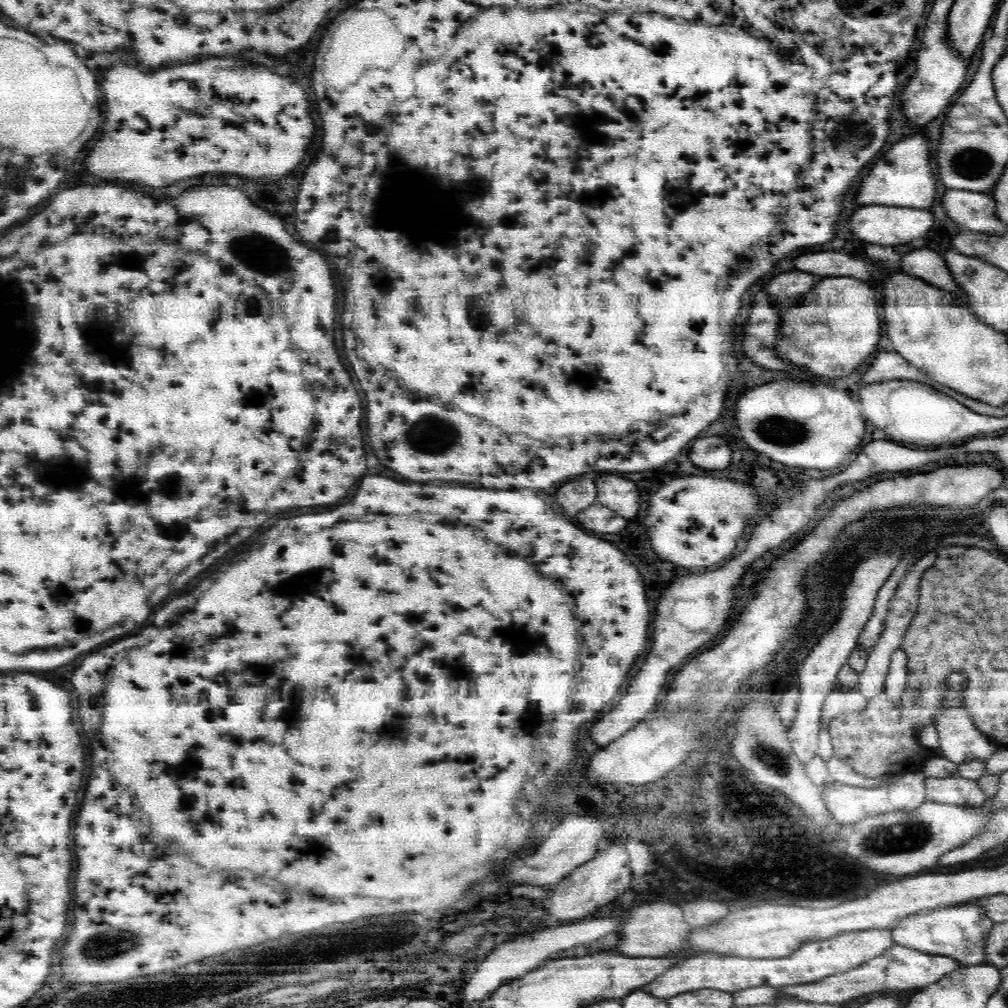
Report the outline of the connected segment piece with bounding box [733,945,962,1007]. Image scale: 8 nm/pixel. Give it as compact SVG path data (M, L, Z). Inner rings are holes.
M895 945L890 949L890 951L884 952L882 956L876 956L870 963L863 964L862 967L856 967L840 975L832 975L830 978L819 980L816 983L784 988L750 987L743 991L736 991L733 1005L738 1007L756 1004L768 1005L773 1004L773 1000L778 995L790 995L790 997L799 997L799 1000L830 1001L832 1004L841 1006L849 1000L873 992L888 992L890 990L890 992L908 993L912 990L921 990L934 984L940 978L944 978L953 969L962 966L956 960L949 959L948 956L924 953L907 946Z

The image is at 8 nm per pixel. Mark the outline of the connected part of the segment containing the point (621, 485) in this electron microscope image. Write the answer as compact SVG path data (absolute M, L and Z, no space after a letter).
M602 476L596 480L598 503L608 506L624 518L636 516L640 508L640 492L634 482L618 476Z

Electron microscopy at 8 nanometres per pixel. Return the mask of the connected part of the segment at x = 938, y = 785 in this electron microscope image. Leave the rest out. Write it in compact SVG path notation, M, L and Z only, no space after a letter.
M962 775L926 777L925 793L928 801L962 807L970 805L980 807L986 798L986 793L980 789L977 780L968 779Z

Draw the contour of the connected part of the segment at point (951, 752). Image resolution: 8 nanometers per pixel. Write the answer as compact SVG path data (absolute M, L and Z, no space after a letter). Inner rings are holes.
M954 672L951 676L948 676L946 685L948 685L948 690L946 690L946 694L944 694L942 708L940 708L938 714L936 714L938 724L934 726L937 730L940 748L943 749L944 756L956 764L969 761L970 759L982 759L982 761L986 761L987 758L998 749L998 746L990 742L986 735L980 734L980 732L972 726L972 722L969 722L969 718L967 718L965 708L960 706L960 704L963 704L962 690L965 685L965 676Z

